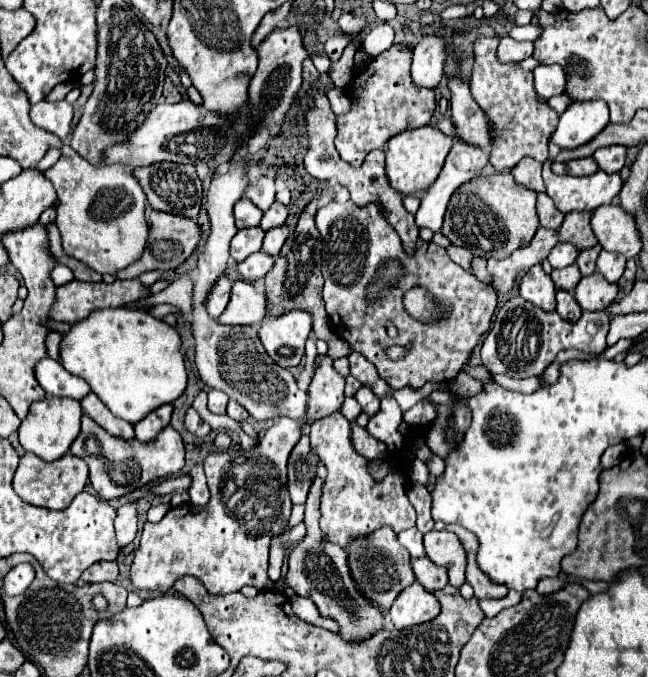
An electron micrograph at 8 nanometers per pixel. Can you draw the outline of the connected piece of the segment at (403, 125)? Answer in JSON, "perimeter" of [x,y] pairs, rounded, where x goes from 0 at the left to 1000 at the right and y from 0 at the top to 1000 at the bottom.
{"perimeter":[[[603,68],[585,83],[573,86],[557,100],[545,103],[545,118],[535,130],[539,142],[551,145],[542,165],[520,171],[517,219],[523,230],[554,248],[573,222],[591,222],[600,204],[616,195],[650,189],[662,183],[671,162],[671,139],[662,130],[647,130],[634,115],[634,71]]]}

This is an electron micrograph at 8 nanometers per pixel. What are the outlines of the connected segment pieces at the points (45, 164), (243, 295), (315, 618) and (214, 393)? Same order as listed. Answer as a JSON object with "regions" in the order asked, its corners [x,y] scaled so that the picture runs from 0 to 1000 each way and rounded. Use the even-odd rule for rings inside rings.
{"regions":[[[[76,222],[73,227],[69,227],[69,233],[63,236],[63,239],[57,239],[54,242],[54,251],[60,251],[60,254],[69,254],[73,248],[79,248],[85,239],[88,239],[88,233],[94,230],[94,225],[91,222]]],[[[366,414],[356,425],[356,440],[350,458],[335,470],[344,479],[394,479],[409,470],[409,437],[394,431],[394,425]]],[[[455,880],[455,883],[449,883],[449,892],[452,892],[452,904],[455,904],[465,916],[520,934],[520,922],[517,922],[514,916],[508,916],[508,913],[498,913],[498,910],[492,907],[492,901],[486,898],[486,892],[480,885],[468,883],[468,880]]],[[[323,576],[323,594],[319,594],[319,603],[323,603],[329,612],[347,612],[350,594],[353,594],[350,582],[344,582],[344,579],[338,579],[338,576]]]]}

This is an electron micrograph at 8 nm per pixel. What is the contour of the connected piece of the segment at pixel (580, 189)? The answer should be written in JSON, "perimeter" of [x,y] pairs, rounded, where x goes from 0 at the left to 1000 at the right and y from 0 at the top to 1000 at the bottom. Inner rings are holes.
{"perimeter":[[[850,201],[846,210],[847,233],[844,239],[838,242],[838,266],[841,266],[841,275],[844,275],[844,287],[853,292],[856,304],[875,316],[875,313],[884,313],[884,310],[918,310],[921,304],[931,304],[931,301],[943,301],[946,292],[955,287],[958,275],[961,275],[961,263],[955,254],[949,257],[937,257],[931,251],[912,257],[912,260],[900,260],[900,263],[887,263],[887,260],[856,260],[850,254],[850,239],[866,223],[863,216],[850,210]]]}

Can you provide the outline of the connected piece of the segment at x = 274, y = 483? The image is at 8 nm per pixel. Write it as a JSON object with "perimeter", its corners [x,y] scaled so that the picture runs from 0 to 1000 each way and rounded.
{"perimeter":[[[452,620],[446,623],[452,632],[452,641],[443,638],[443,623],[421,626],[406,650],[384,668],[375,668],[369,677],[369,662],[356,662],[350,668],[326,668],[316,677],[316,700],[319,715],[326,724],[326,742],[316,750],[304,750],[301,759],[279,759],[276,750],[264,750],[255,765],[242,774],[224,771],[218,804],[208,815],[205,833],[202,833],[202,860],[208,869],[218,871],[242,871],[258,874],[276,851],[295,848],[310,854],[323,877],[356,877],[372,871],[378,863],[394,869],[415,869],[421,860],[412,851],[412,824],[415,824],[415,801],[421,789],[431,789],[449,759],[449,739],[443,730],[443,671],[458,653],[458,641],[465,632],[465,623]]]}

